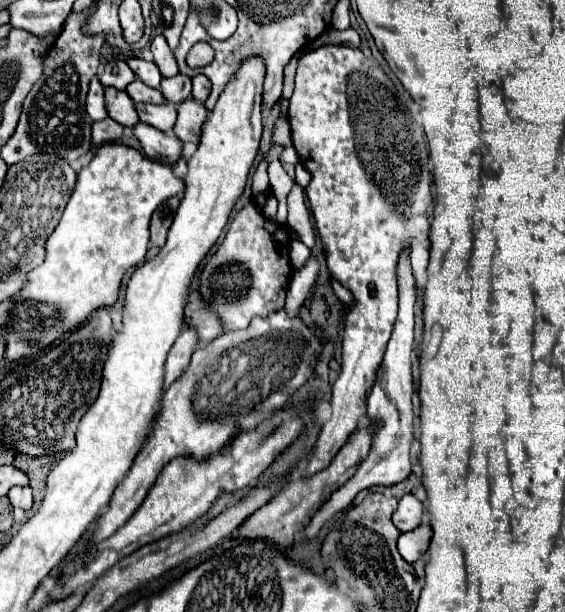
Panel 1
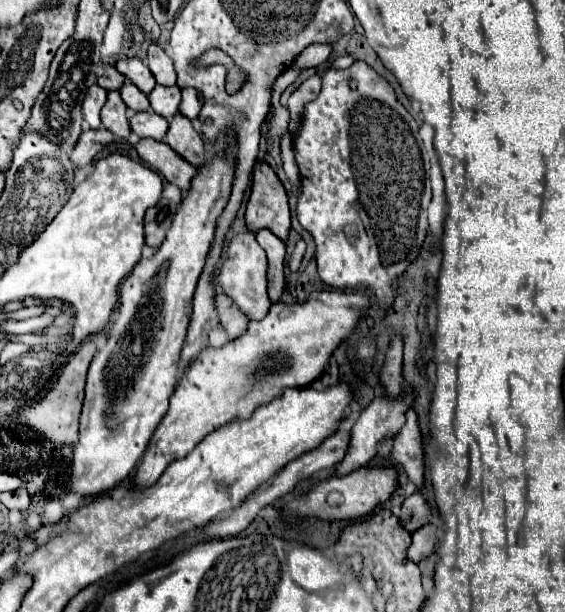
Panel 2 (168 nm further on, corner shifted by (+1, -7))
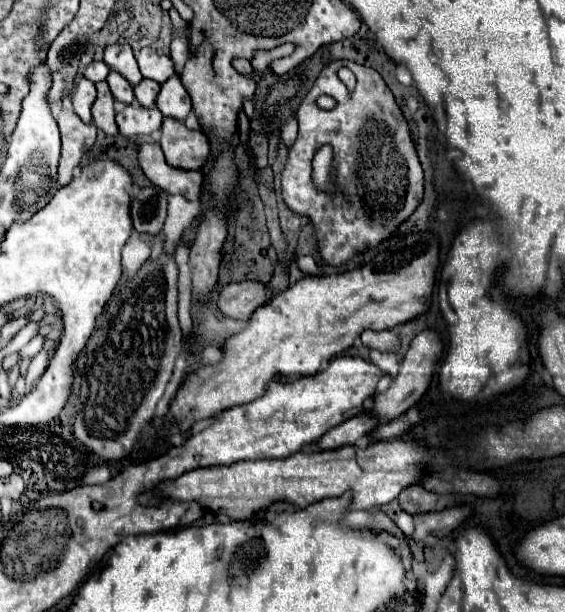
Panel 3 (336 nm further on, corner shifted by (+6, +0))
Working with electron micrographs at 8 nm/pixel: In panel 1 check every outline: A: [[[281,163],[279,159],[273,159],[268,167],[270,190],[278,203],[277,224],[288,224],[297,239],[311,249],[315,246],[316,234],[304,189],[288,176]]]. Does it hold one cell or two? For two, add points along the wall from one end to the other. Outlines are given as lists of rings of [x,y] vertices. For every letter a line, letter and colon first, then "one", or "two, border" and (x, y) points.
A: two, border (295, 183), (286, 195), (286, 223)

